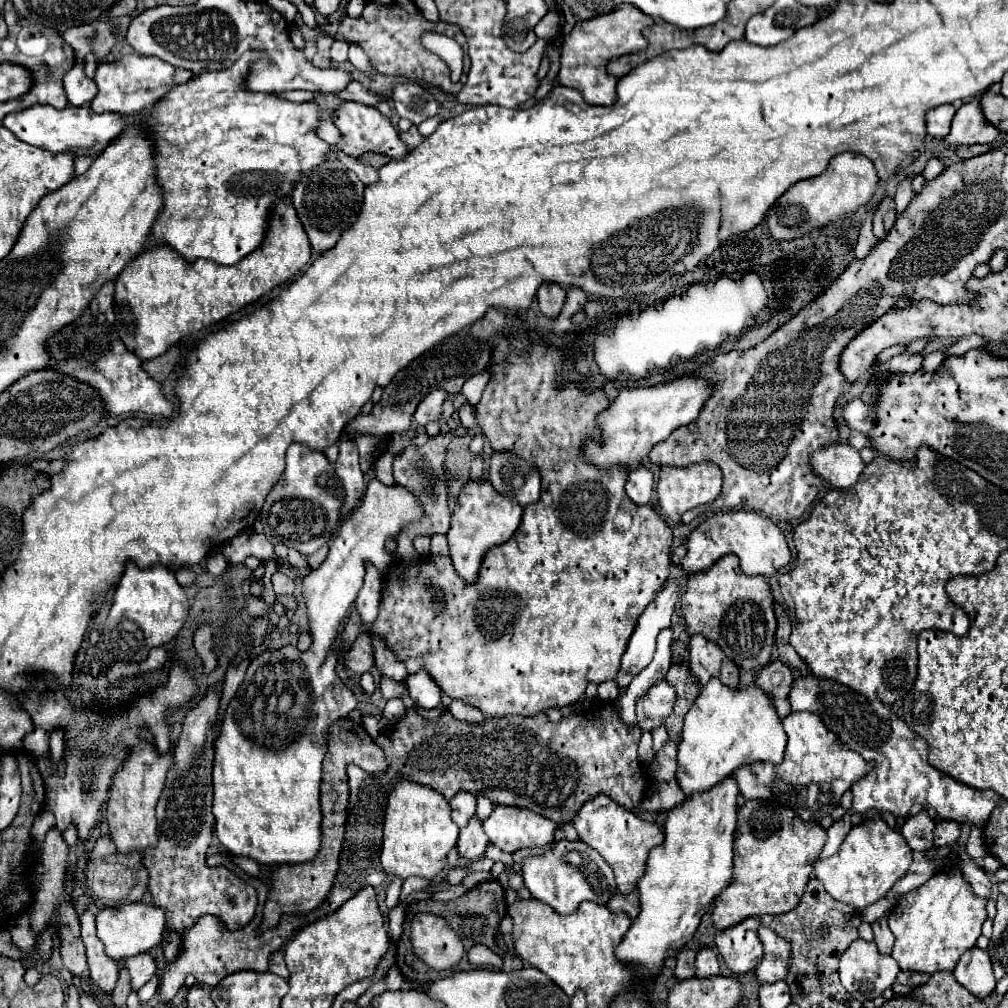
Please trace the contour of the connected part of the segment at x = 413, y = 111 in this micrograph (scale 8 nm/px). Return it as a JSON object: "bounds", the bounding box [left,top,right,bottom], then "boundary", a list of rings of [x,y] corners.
{"bounds":[391,81,439,125],"boundary":[[[409,81],[395,85],[391,93],[391,101],[399,117],[405,117],[415,125],[425,121],[427,117],[437,115],[439,111],[439,103],[435,101],[435,97],[425,87]]]}

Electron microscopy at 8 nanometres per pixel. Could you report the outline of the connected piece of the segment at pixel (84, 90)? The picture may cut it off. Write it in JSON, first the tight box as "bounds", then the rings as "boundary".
{"bounds":[63,65,97,107],"boundary":[[[75,65],[75,69],[71,69],[65,75],[63,85],[65,85],[65,91],[67,91],[69,103],[75,105],[75,107],[89,105],[97,95],[97,85],[95,85],[93,79],[87,79],[83,65]]]}

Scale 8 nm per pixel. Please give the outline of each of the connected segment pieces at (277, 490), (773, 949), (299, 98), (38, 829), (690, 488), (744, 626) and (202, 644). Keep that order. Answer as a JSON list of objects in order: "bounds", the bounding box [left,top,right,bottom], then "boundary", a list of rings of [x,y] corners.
[{"bounds":[261,443,341,557],"boundary":[[[293,443],[287,451],[287,469],[261,509],[263,533],[273,545],[283,543],[307,557],[331,541],[339,527],[341,501],[341,481],[337,481],[327,457],[321,451]]]},{"bounds":[755,921,791,983],"boundary":[[[763,921],[759,925],[759,939],[763,945],[763,961],[755,969],[755,977],[759,983],[775,983],[787,977],[791,945],[775,931],[771,931]]]},{"bounds":[277,91,313,103],"boundary":[[[285,91],[285,93],[279,93],[277,97],[291,101],[291,103],[305,103],[313,97],[313,93],[309,93],[309,91]]]},{"bounds":[31,809,55,843],"boundary":[[[49,809],[41,811],[41,813],[35,817],[35,823],[33,823],[31,829],[33,839],[38,843],[42,843],[47,831],[53,829],[53,827],[55,827],[55,815],[53,815]]]},{"bounds":[657,461,721,523],"boundary":[[[711,461],[695,463],[689,467],[671,467],[671,465],[661,467],[661,477],[657,485],[659,507],[661,507],[661,513],[673,523],[679,523],[685,511],[703,503],[711,503],[719,495],[719,491],[721,491],[721,469]]]},{"bounds":[681,555,777,671],"boundary":[[[725,555],[705,573],[689,577],[681,597],[681,613],[689,635],[703,635],[717,643],[741,669],[751,671],[769,663],[777,629],[771,589],[765,577],[745,575],[739,569],[739,559],[735,555]]]},{"bounds":[193,624,217,674],"boundary":[[[203,624],[200,626],[193,637],[193,645],[199,657],[202,659],[205,674],[212,672],[217,665],[216,657],[211,650],[211,631],[212,629],[210,625]]]}]

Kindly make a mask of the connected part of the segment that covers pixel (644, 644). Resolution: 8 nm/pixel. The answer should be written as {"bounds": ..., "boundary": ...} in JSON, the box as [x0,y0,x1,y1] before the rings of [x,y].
{"bounds":[615,581,679,687],"boundary":[[[667,581],[667,585],[657,593],[655,601],[639,617],[635,633],[631,635],[631,641],[621,661],[621,669],[615,679],[619,687],[627,687],[633,681],[633,677],[649,665],[655,653],[655,639],[663,627],[669,627],[677,597],[679,597],[679,583]]]}

